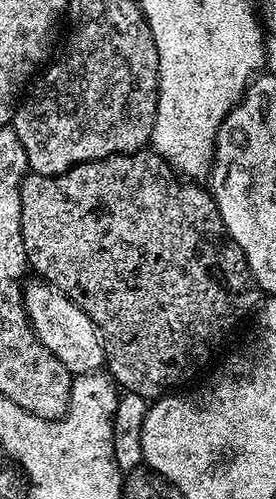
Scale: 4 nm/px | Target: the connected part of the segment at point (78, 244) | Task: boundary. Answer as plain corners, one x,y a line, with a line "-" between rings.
153,149
134,151
128,155
110,155
104,159
78,163
75,167
62,171
60,175
28,173
23,176
19,196
21,197
21,237
30,270
36,271
39,274
36,276
42,282
51,284
62,295
73,300
91,318
103,341
106,370
124,392
154,401
164,393
171,393
182,388
179,386
186,379
193,378
210,361
215,346
247,314
250,316
260,306
259,284
251,275
245,253
225,229
225,221
221,221
221,213
217,209
215,198
210,190
198,182
184,181
179,172
173,170

